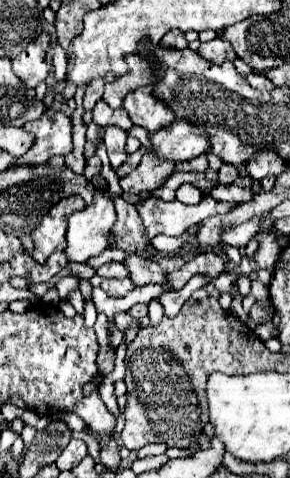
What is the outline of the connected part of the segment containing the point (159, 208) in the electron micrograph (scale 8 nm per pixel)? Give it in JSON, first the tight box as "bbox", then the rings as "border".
{"bbox":[134,195,236,239],"border":[[[152,195],[144,201],[138,201],[134,207],[144,221],[146,237],[154,239],[156,235],[180,237],[186,229],[198,225],[208,217],[218,213],[228,213],[230,209],[236,207],[236,203],[216,201],[214,197],[206,195],[198,205],[184,205],[180,201],[166,203]]]}

